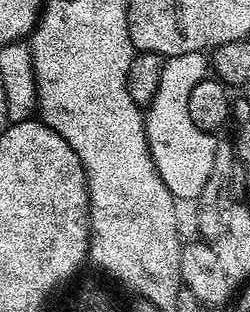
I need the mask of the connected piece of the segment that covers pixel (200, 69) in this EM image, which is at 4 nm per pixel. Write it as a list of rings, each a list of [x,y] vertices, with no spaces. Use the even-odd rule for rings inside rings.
[[[186,52],[182,56],[167,59],[162,68],[162,80],[158,82],[158,92],[146,108],[144,127],[154,168],[158,168],[162,184],[166,184],[172,197],[177,200],[198,199],[210,180],[218,138],[215,133],[198,128],[198,124],[190,120],[188,107],[190,91],[193,90],[194,84],[201,82],[209,70],[210,58],[204,52]]]

